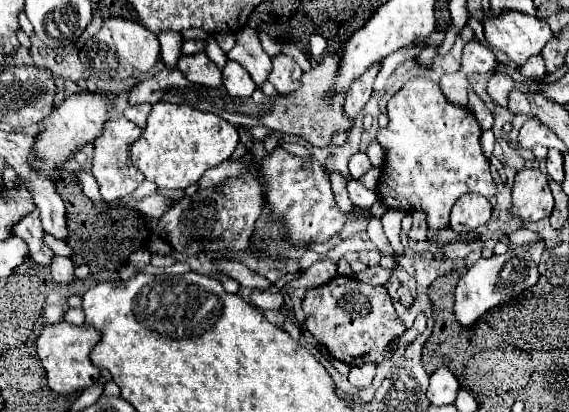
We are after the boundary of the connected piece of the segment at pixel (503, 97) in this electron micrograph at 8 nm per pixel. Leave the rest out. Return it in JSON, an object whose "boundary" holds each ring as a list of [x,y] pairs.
{"boundary":[[[493,73],[487,83],[487,91],[493,97],[493,101],[505,108],[508,107],[507,93],[513,87],[515,87],[515,81],[507,73]]]}

